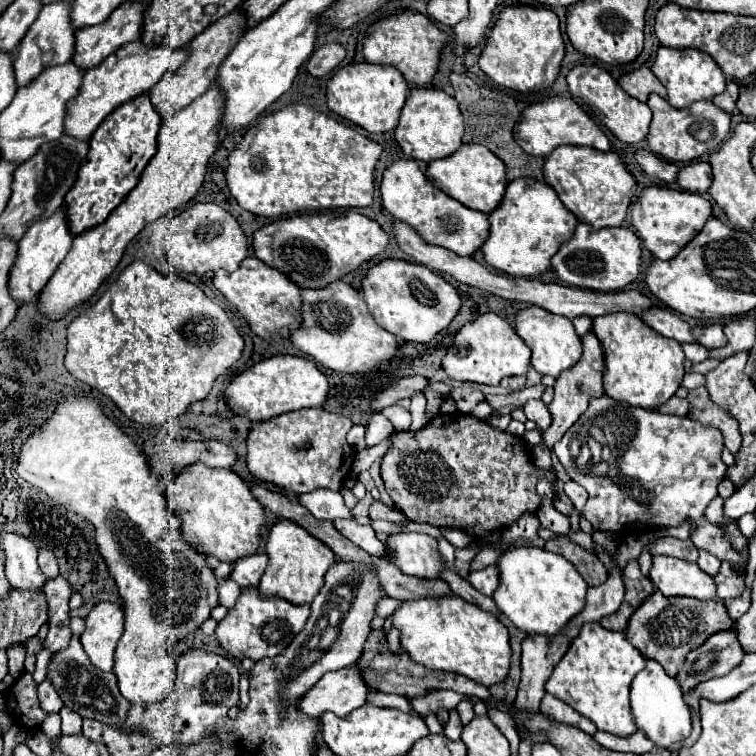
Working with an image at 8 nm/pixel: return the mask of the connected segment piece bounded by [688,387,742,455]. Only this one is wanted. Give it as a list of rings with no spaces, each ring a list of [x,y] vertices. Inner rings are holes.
[[[704,387],[694,389],[688,393],[688,401],[692,405],[688,417],[710,425],[710,427],[718,427],[724,435],[724,443],[726,449],[736,455],[738,449],[742,447],[742,435],[738,429],[738,421],[734,417],[730,417],[730,413],[726,413],[724,409],[718,409],[718,405],[714,405],[714,401],[710,401],[710,395],[706,393]]]

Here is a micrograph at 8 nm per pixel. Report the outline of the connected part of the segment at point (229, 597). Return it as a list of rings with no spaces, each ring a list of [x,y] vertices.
[[[224,579],[218,583],[218,591],[220,591],[220,603],[230,609],[240,595],[240,585],[232,579]]]

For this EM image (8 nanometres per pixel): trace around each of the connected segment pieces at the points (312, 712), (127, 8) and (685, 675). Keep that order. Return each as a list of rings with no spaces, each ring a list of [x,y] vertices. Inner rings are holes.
[[[350,665],[350,667],[342,667],[338,671],[330,671],[322,677],[322,681],[318,681],[314,685],[314,689],[310,689],[302,699],[300,699],[300,709],[310,715],[310,717],[322,717],[322,713],[332,711],[338,717],[346,717],[350,711],[362,707],[366,703],[366,683],[362,681],[362,669],[358,669],[358,665]]]
[[[124,1],[104,23],[78,29],[76,31],[76,53],[72,57],[74,63],[78,63],[82,69],[92,69],[100,61],[104,61],[110,53],[120,49],[122,45],[136,41],[142,35],[142,13],[150,7],[150,1]]]
[[[736,629],[726,633],[714,633],[704,645],[686,657],[684,669],[678,673],[678,681],[684,691],[692,689],[698,681],[722,677],[736,669],[744,657],[742,645],[738,645]]]

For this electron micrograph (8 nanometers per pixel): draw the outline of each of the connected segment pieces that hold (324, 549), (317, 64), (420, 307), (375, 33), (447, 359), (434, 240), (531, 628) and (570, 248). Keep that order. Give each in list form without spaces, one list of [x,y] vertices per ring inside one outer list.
[[[278,519],[266,535],[266,555],[268,565],[258,585],[260,593],[264,597],[284,597],[286,601],[296,605],[310,603],[316,597],[316,593],[324,585],[324,575],[328,567],[336,561],[332,549],[326,543],[318,541],[316,537],[310,537],[306,529],[302,529],[298,523],[282,519]]]
[[[326,43],[326,45],[322,45],[320,49],[316,49],[310,55],[308,71],[312,75],[316,75],[316,77],[324,77],[330,71],[334,71],[344,57],[346,57],[346,51],[344,51],[342,45],[338,45],[338,43]]]
[[[382,259],[376,263],[362,279],[362,291],[366,305],[380,327],[414,343],[432,341],[438,331],[448,327],[460,309],[460,297],[450,283],[428,267],[404,259]]]
[[[406,9],[402,13],[384,17],[370,27],[370,35],[364,39],[364,57],[368,63],[392,65],[404,75],[404,79],[408,83],[424,87],[436,75],[442,49],[448,43],[450,43],[450,37],[444,31],[440,31],[430,21],[430,17],[426,17],[414,9]]]
[[[482,313],[478,319],[460,327],[454,335],[454,343],[448,347],[442,359],[442,369],[450,379],[484,385],[498,385],[500,379],[508,375],[524,375],[528,367],[530,347],[526,347],[516,329],[496,313]]]
[[[400,159],[392,163],[382,175],[382,207],[398,221],[414,227],[414,231],[430,245],[446,247],[458,255],[472,255],[488,237],[488,217],[482,211],[472,211],[470,207],[446,197],[438,187],[426,179],[422,167],[414,159]]]
[[[510,547],[500,559],[500,587],[492,599],[498,609],[526,635],[556,637],[566,623],[576,617],[586,605],[586,581],[582,575],[560,555],[540,547]]]
[[[578,223],[570,241],[566,241],[552,257],[554,273],[570,287],[590,291],[620,291],[632,283],[640,273],[640,239],[628,227],[592,229],[586,223]]]

